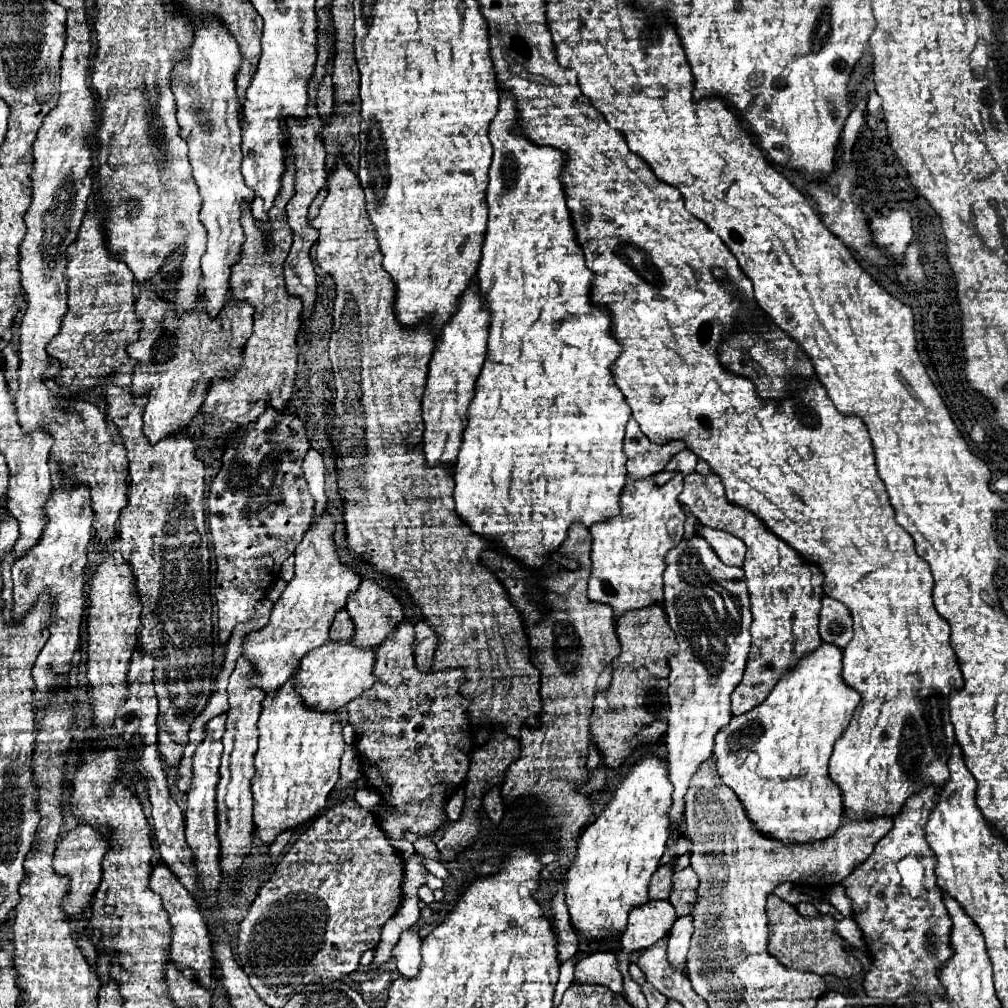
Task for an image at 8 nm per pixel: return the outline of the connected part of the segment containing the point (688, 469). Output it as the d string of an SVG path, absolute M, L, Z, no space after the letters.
M683 450L683 452L679 452L679 454L665 466L665 470L661 472L661 476L655 478L655 482L657 482L657 484L665 484L665 482L673 476L675 470L679 470L679 472L683 472L683 474L691 474L691 472L695 470L695 464L697 464L697 456L695 456L693 452Z

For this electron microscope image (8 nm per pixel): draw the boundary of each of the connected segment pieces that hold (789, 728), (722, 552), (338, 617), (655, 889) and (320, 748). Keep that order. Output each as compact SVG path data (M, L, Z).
M821 642L819 648L803 656L797 664L793 664L773 686L769 696L745 712L743 716L731 716L727 728L721 728L715 736L715 756L717 756L717 772L721 780L735 790L739 800L743 802L747 816L755 822L755 828L765 836L783 842L815 842L829 838L843 814L843 798L839 786L831 782L827 776L829 756L833 752L833 744L849 724L851 712L859 704L861 696L843 684L843 650L835 648L835 644Z
M697 526L697 532L711 544L711 548L715 550L715 554L729 566L741 566L745 560L745 544L743 540L721 532L721 530L713 530L707 526Z
M343 608L343 610L339 610L335 614L335 620L333 620L331 630L329 630L329 638L331 640L347 640L349 636L353 636L353 628L355 628L353 620L351 620L351 616Z
M671 860L669 864L659 866L649 882L649 898L651 900L659 900L659 898L669 898L671 896L671 876L675 872L675 860Z
M289 678L275 696L265 696L261 702L261 716L259 716L259 748L255 754L255 778L253 778L253 820L257 828L257 836L271 844L275 836L287 828L295 828L299 824L309 822L313 816L317 816L325 806L327 798L337 782L339 776L339 760L345 752L345 740L341 734L341 722L339 712L317 712L303 704L303 698L299 698L299 692L295 692L293 678Z

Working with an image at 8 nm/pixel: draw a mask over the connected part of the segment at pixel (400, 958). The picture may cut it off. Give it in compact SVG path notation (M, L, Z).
M415 928L403 930L399 942L393 946L393 952L391 954L393 954L395 962L397 962L397 970L405 978L409 978L411 974L415 976L417 970L419 970L419 964L421 964L419 948L421 948L421 938L415 932Z

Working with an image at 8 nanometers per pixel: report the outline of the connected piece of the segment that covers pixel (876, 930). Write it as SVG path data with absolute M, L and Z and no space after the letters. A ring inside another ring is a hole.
M933 784L923 786L915 796L907 798L901 812L893 818L893 828L877 842L873 854L859 866L851 876L847 876L841 884L847 890L847 896L853 900L853 920L859 924L863 938L867 942L867 950L871 956L871 968L865 974L865 992L875 998L895 1000L909 990L931 996L933 992L943 992L935 972L937 968L951 956L949 932L951 918L943 904L939 886L935 882L935 854L925 840L925 824L929 812L935 804L937 788Z

